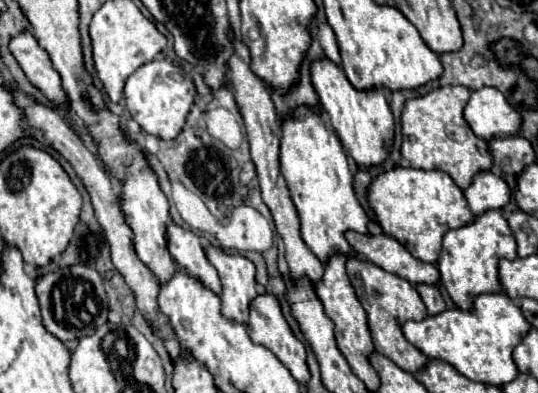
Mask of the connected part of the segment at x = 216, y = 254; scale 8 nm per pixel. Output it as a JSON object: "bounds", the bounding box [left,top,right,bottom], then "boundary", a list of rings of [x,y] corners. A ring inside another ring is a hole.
{"bounds":[206,247,256,323],"boundary":[[[206,247],[208,261],[216,267],[222,283],[222,313],[238,323],[248,321],[248,303],[256,297],[254,263],[242,255],[232,255],[220,247]]]}

